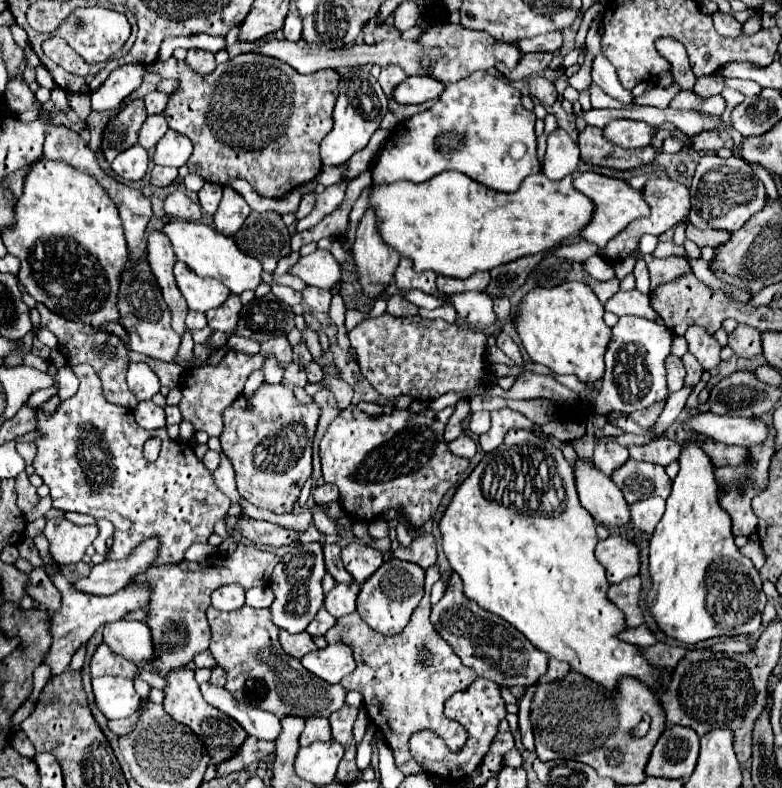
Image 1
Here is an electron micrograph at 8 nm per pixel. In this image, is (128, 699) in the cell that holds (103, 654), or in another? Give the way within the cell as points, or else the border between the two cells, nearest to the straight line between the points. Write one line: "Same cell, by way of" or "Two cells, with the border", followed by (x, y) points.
Two cells, with the border (93, 677), (114, 676), (128, 678), (129, 680), (133, 681)

